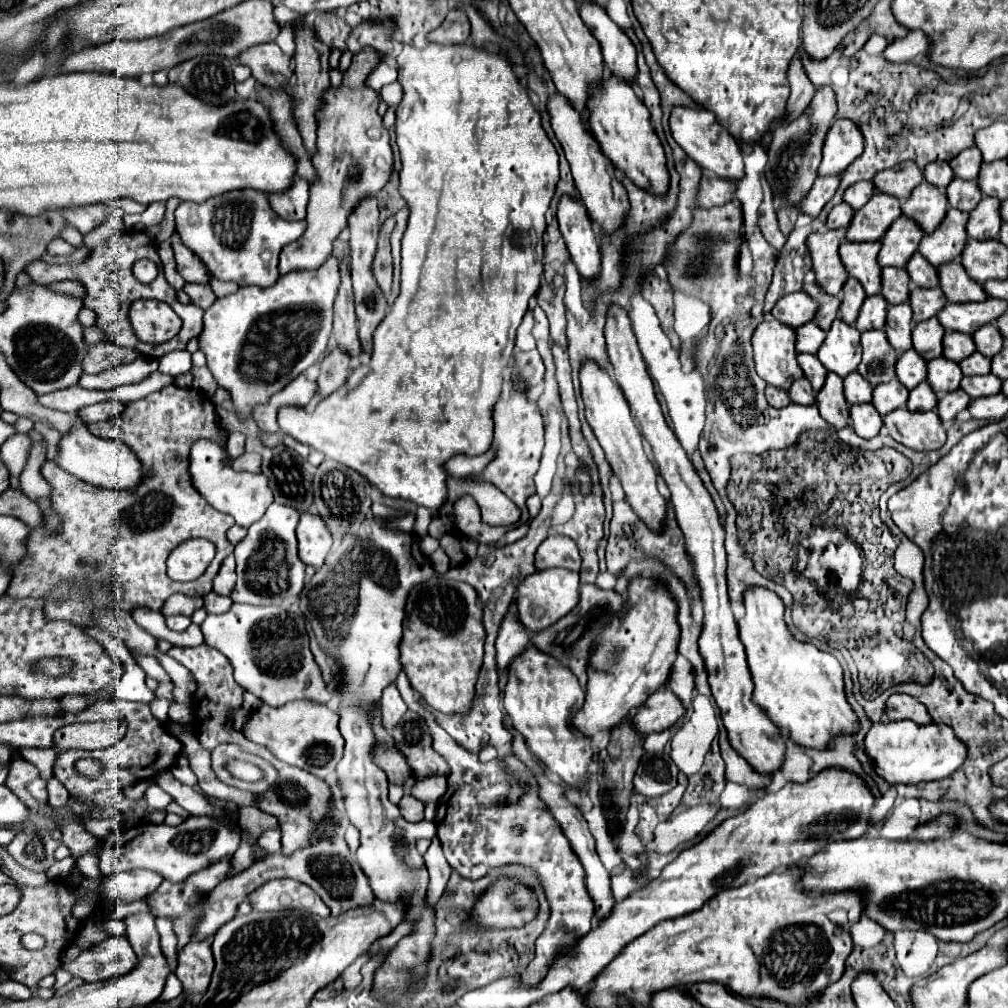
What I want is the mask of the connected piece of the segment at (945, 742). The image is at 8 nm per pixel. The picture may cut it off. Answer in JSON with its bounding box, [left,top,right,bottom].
[865,721,967,783]

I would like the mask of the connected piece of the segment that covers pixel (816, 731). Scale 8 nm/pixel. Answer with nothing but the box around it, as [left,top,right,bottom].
[739,587,859,749]

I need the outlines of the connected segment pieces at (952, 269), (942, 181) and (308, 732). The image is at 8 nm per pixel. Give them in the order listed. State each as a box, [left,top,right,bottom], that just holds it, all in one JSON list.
[[939,261,987,303],[923,161,955,189],[243,699,343,779]]

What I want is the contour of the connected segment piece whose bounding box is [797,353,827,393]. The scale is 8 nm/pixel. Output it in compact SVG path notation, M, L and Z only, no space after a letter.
M801 353L797 357L797 361L799 361L805 377L811 381L813 391L819 393L819 389L823 387L823 381L827 379L827 369L823 367L823 363L819 363L817 355L807 355L807 353Z

